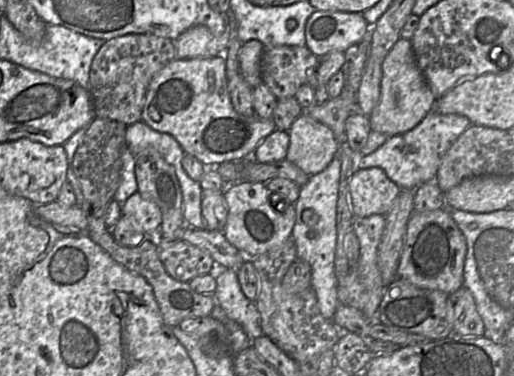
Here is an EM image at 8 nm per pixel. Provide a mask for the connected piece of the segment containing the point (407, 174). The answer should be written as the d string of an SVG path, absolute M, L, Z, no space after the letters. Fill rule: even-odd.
M431 110L413 129L388 137L372 153L357 156L357 168L381 168L401 189L415 190L421 184L436 179L444 154L470 125L472 123L465 116Z

